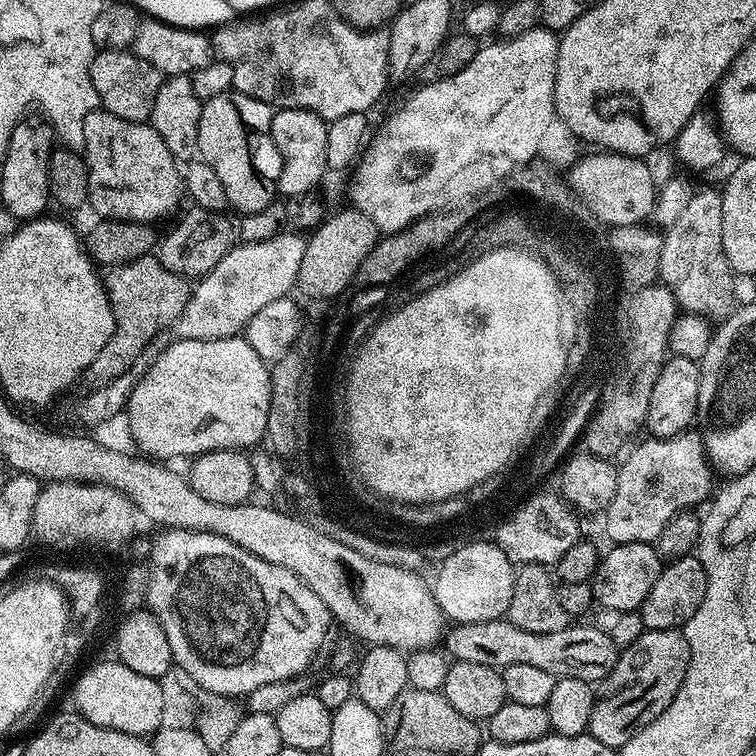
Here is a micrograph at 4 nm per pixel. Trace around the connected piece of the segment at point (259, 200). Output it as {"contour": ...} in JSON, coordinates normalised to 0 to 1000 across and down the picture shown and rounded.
{"contour":[[[311,119],[269,134],[262,156],[262,206],[288,230],[303,271],[313,275],[313,282],[348,278],[366,263],[370,204],[358,177],[361,147],[358,138]]]}

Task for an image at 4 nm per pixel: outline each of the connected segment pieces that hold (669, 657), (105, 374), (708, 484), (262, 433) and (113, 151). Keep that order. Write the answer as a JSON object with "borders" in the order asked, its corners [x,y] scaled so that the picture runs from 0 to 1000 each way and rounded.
{"borders":[[[[854,833],[833,856],[819,864],[816,876],[803,896],[791,905],[788,927],[780,944],[776,972],[796,987],[820,991],[844,966],[860,960],[902,907],[913,876],[913,854],[903,835]]],[[[206,336],[177,341],[177,347],[149,353],[144,360],[148,361],[140,365],[140,380],[153,410],[153,440],[135,458],[135,468],[122,480],[119,497],[131,505],[147,505],[156,495],[167,495],[204,442],[225,433],[235,421],[255,384],[245,366],[220,357]]],[[[925,570],[856,581],[845,583],[840,603],[831,610],[824,630],[820,630],[820,647],[802,673],[798,702],[803,712],[810,713],[811,721],[862,720],[876,706],[876,696],[881,696],[886,685],[919,673],[919,667],[930,668],[944,651],[944,619]]],[[[316,443],[294,446],[291,450],[265,451],[233,451],[213,474],[194,491],[193,497],[177,511],[167,536],[167,552],[169,550],[169,566],[180,581],[180,587],[192,604],[205,606],[212,611],[228,611],[231,603],[249,603],[258,606],[269,598],[287,598],[295,593],[308,595],[328,595],[332,587],[351,581],[354,570],[354,549],[357,548],[357,521],[360,520],[360,495],[356,483],[336,463],[336,458],[328,455],[327,448]]],[[[128,146],[114,151],[114,161],[108,167],[108,177],[111,179],[111,193],[108,205],[116,213],[116,270],[128,280],[128,287],[147,288],[149,291],[188,291],[192,294],[206,294],[210,286],[217,286],[233,269],[237,267],[238,259],[241,265],[241,228],[233,213],[225,204],[225,198],[220,198],[220,188],[214,188],[214,183],[209,183],[209,172],[201,169],[200,163],[172,161],[167,156],[156,156],[151,151],[136,146]]]]}

